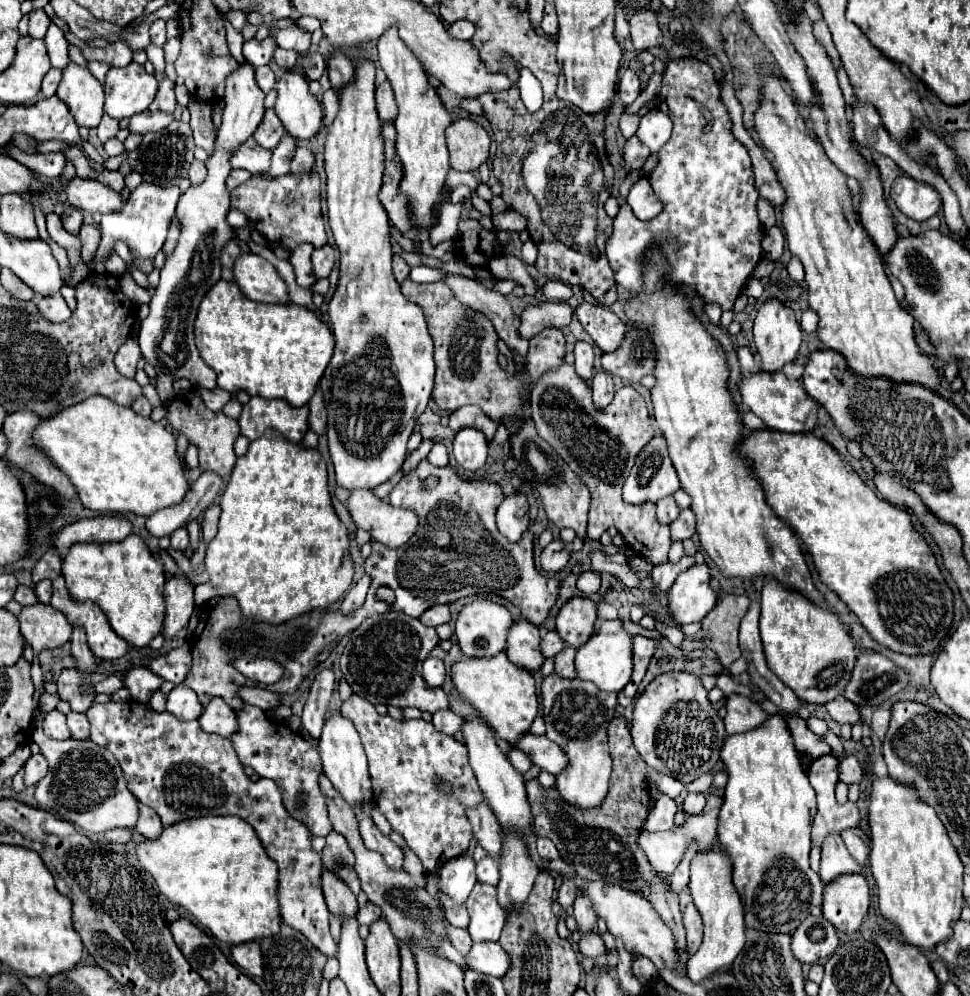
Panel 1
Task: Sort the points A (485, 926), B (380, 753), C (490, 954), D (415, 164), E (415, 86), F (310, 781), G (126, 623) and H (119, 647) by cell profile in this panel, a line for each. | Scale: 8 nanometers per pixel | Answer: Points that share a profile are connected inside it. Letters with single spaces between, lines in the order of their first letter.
A
B
C
D E
F
G
H

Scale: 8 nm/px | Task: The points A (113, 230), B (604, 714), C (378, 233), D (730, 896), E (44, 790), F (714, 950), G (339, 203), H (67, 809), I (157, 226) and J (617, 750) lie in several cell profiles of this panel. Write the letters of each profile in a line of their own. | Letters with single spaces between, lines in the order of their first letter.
A I
B
C G
D F
E H
J

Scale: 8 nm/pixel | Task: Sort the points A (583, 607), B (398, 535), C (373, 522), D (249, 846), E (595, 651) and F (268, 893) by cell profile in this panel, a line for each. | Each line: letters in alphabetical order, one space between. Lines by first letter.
A
B C
D F
E

